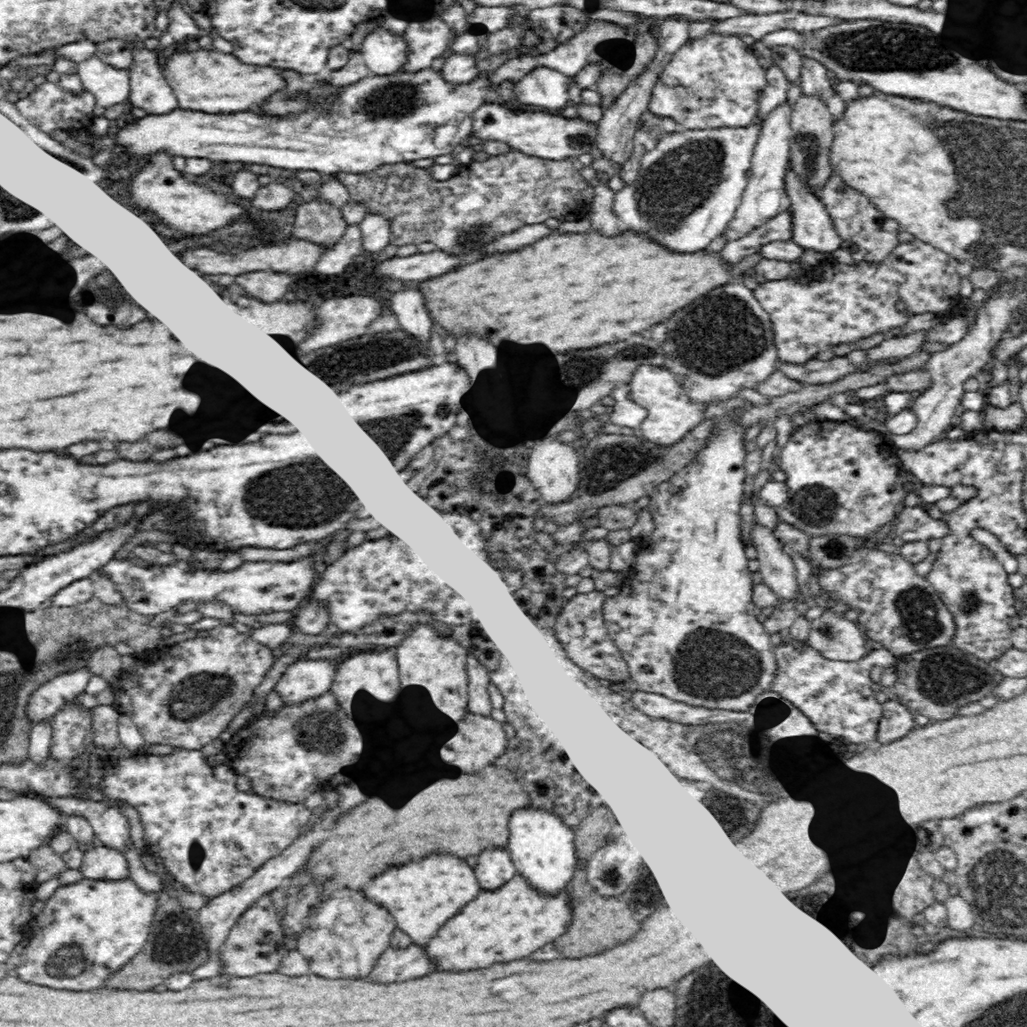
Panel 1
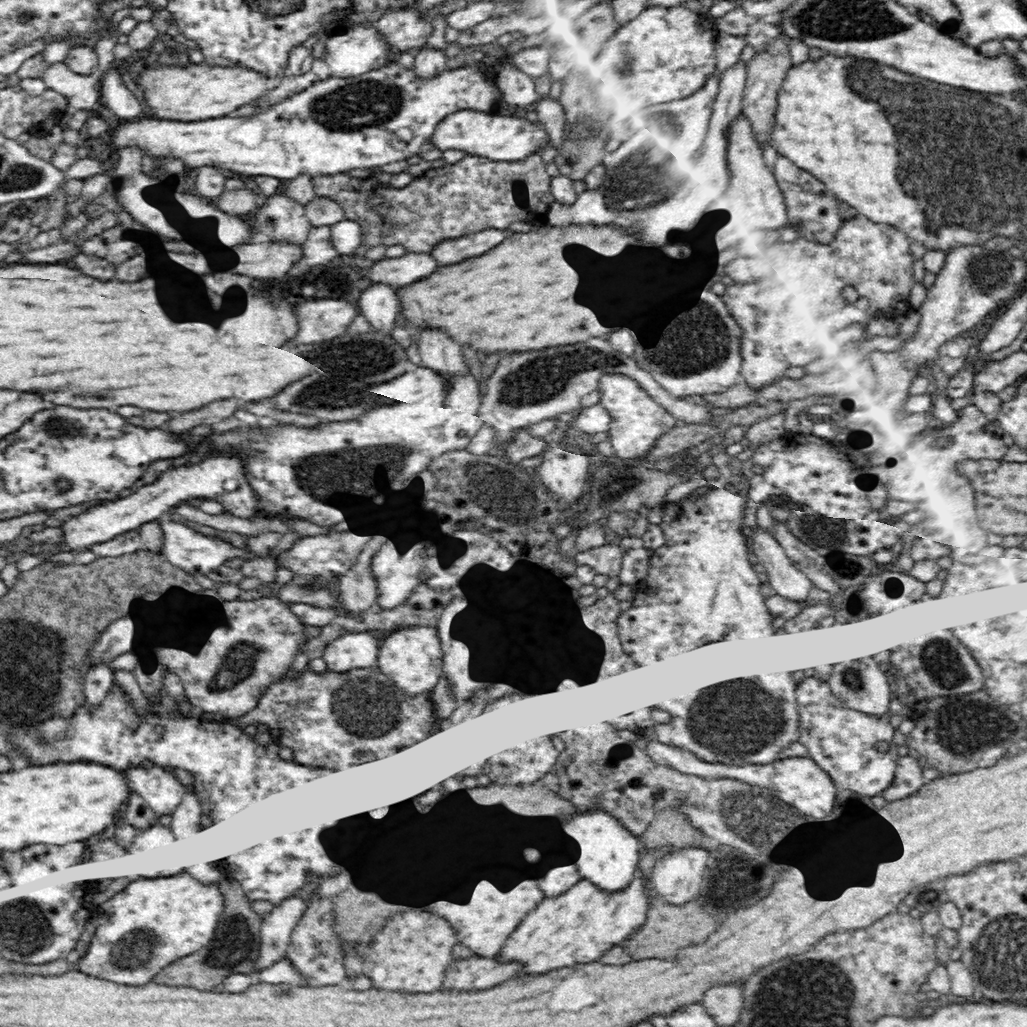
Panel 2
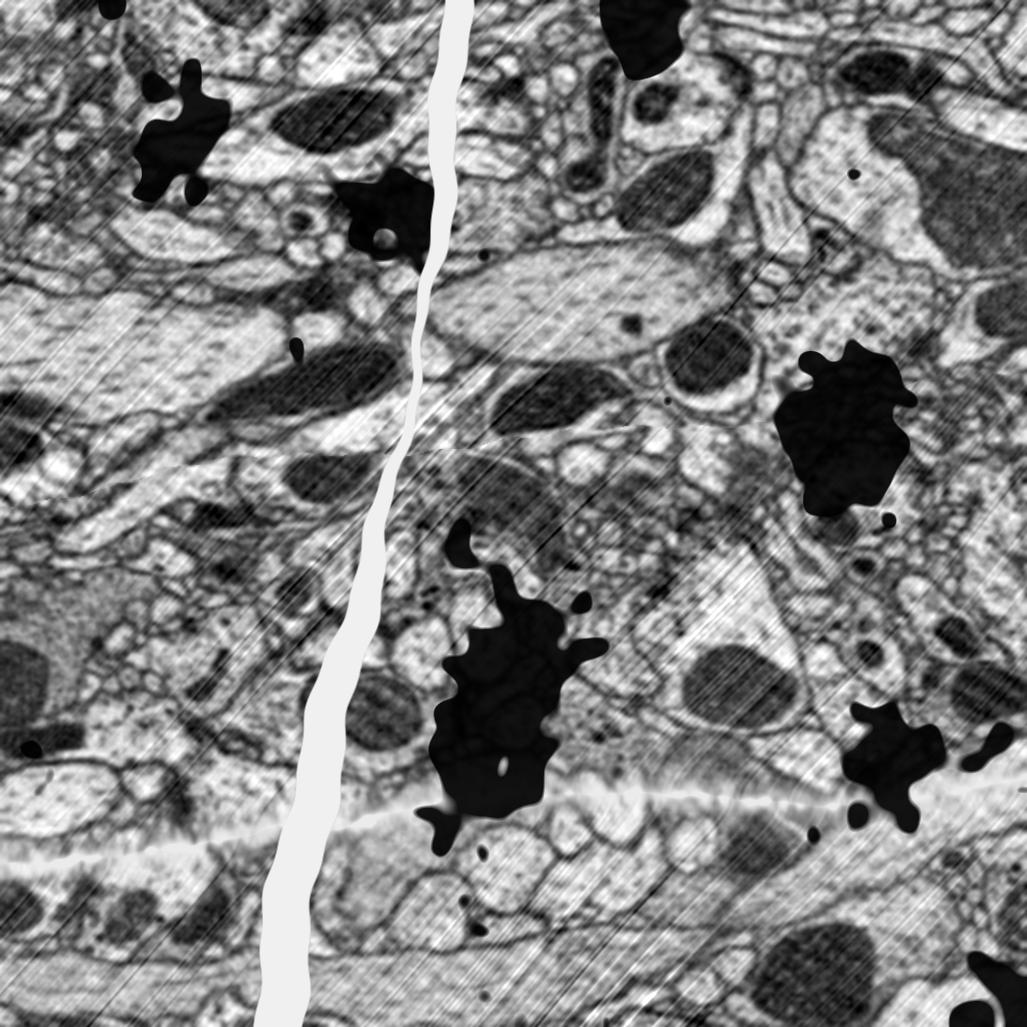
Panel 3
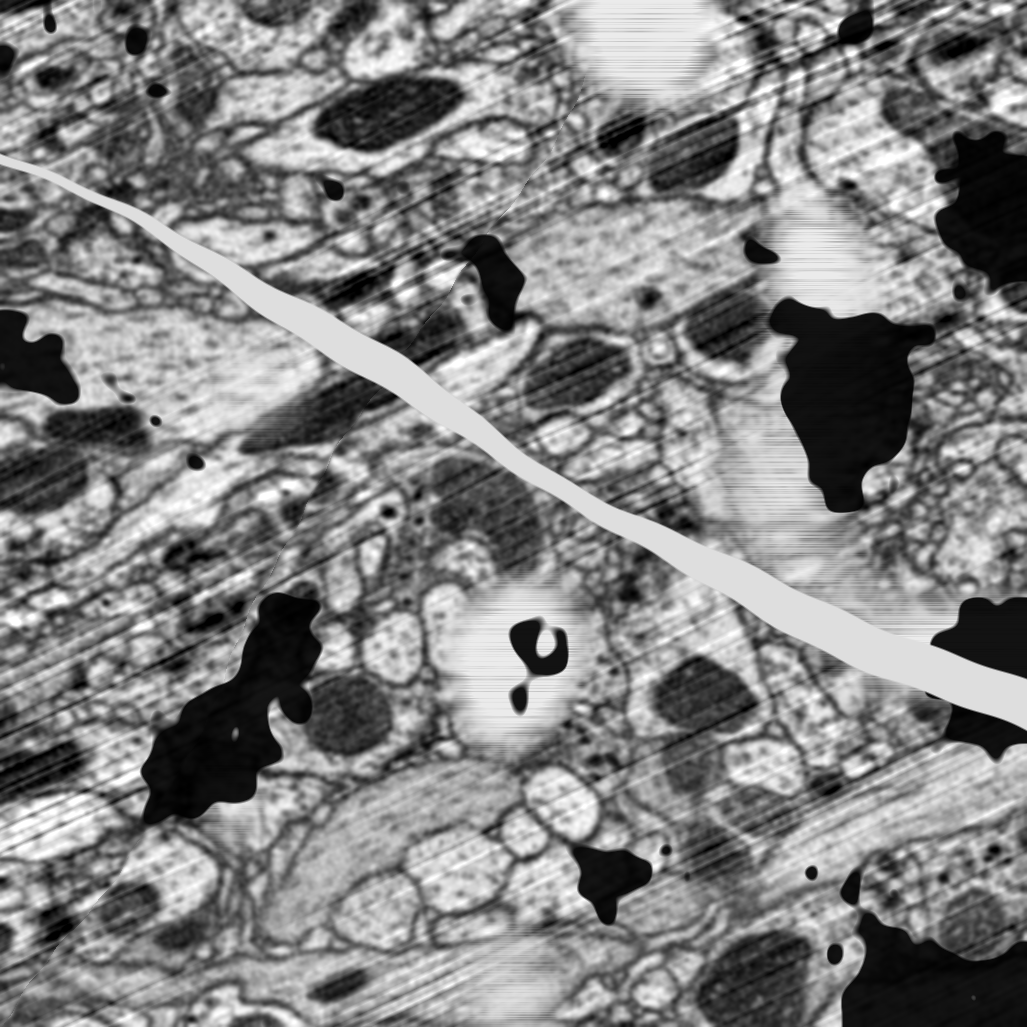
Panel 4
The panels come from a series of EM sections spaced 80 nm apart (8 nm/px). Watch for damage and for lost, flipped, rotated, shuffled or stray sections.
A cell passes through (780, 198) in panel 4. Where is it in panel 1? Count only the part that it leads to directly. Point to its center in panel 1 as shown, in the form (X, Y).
(814, 231)

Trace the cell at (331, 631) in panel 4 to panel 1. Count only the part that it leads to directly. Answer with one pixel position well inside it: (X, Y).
(305, 679)

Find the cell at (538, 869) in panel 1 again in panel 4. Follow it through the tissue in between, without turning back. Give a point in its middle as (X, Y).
(568, 807)

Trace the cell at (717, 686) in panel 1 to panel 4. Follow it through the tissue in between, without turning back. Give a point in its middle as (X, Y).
(693, 670)

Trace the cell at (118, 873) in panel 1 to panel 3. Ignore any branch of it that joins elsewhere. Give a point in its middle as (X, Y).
(122, 845)

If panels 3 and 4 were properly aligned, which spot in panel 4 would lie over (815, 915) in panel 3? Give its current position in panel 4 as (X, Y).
(760, 920)

